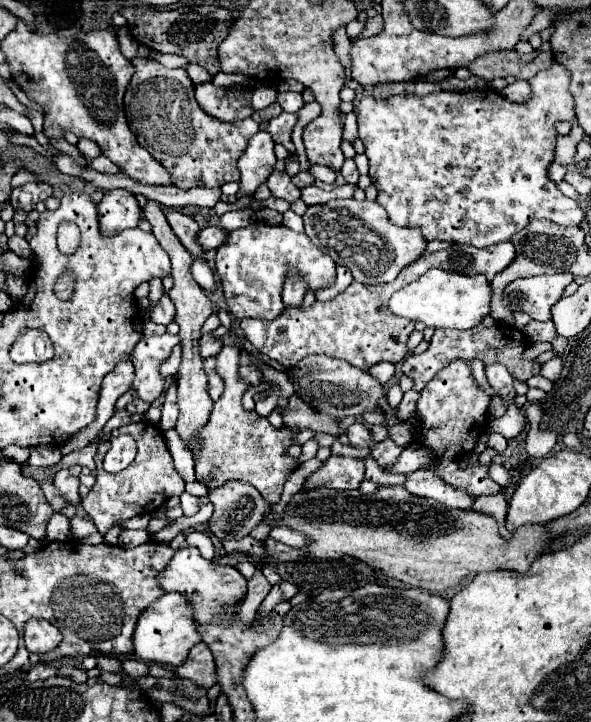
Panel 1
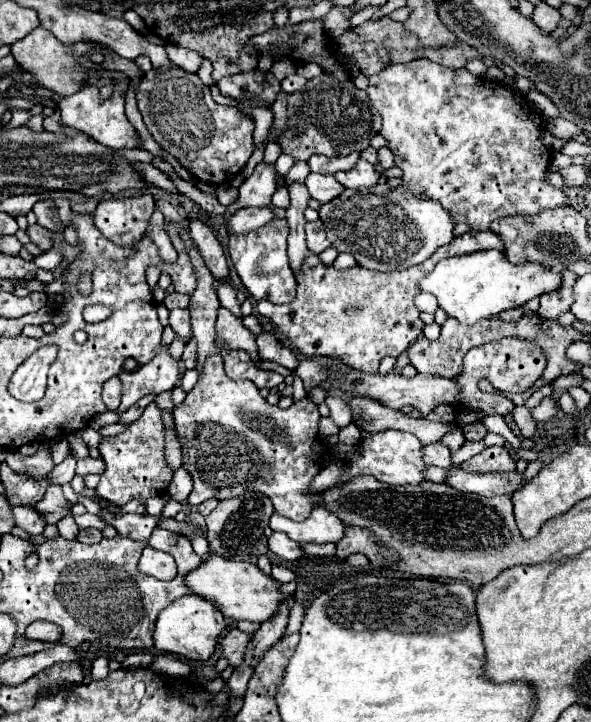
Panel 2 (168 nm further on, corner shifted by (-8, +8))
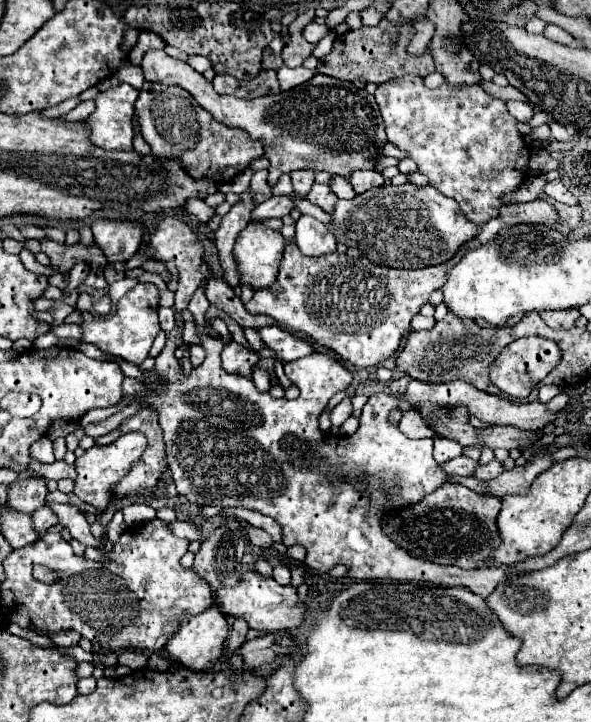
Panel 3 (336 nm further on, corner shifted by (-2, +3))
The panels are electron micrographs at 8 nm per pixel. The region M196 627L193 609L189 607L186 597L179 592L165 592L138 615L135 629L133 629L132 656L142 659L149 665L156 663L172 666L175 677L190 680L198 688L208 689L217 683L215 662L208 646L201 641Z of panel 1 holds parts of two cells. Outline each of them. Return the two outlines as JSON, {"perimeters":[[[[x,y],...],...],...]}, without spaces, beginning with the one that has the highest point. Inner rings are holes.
{"perimeters":[[[[165,592],[138,615],[135,629],[133,629],[132,656],[142,659],[149,665],[156,663],[163,666],[180,666],[187,660],[190,649],[201,641],[196,627],[193,609],[189,607],[186,597],[179,592]]],[[[202,641],[190,649],[187,660],[173,667],[172,672],[175,677],[190,680],[198,688],[208,689],[217,683],[213,656]]]]}

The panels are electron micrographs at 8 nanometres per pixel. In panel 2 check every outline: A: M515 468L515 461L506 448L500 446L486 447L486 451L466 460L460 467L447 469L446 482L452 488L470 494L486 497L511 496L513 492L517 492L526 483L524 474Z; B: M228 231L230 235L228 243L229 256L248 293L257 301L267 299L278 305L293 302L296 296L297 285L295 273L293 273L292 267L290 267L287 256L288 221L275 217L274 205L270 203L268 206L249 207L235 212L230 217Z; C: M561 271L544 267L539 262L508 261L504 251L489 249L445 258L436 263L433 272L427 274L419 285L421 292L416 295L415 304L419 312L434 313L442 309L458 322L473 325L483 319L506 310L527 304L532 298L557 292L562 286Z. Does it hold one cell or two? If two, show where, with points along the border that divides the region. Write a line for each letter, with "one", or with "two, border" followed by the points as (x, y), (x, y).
A: two, border (458, 467), (471, 472), (512, 471), (514, 468)
B: two, border (274, 217), (254, 229), (230, 235)
C: two, border (421, 291), (429, 291), (435, 297), (439, 306)

